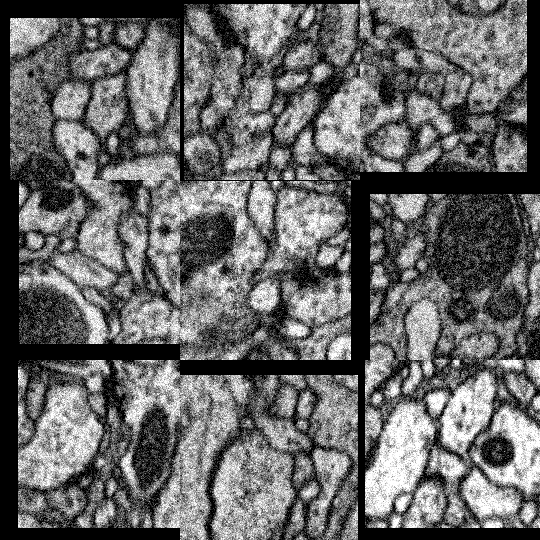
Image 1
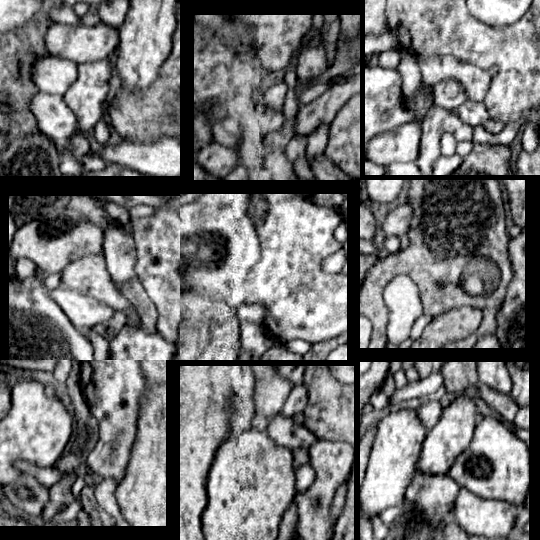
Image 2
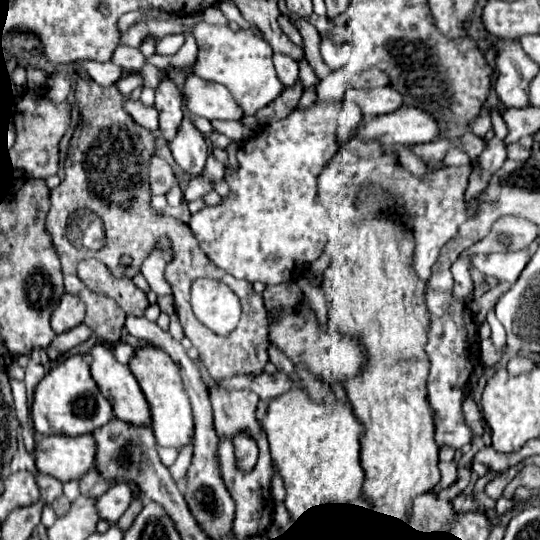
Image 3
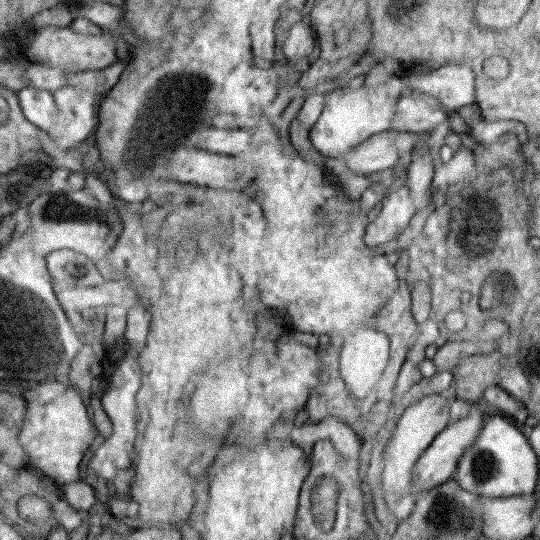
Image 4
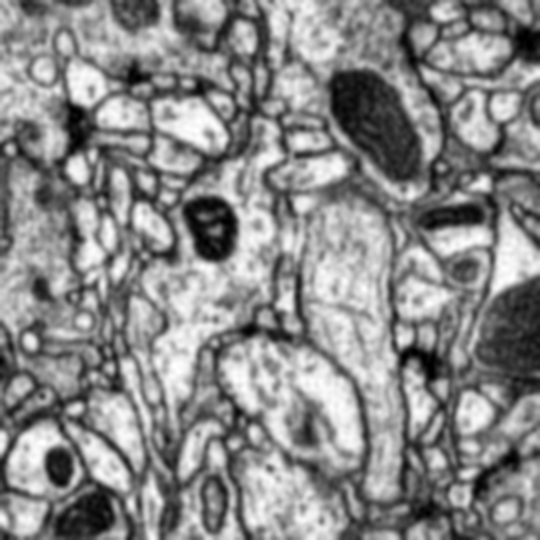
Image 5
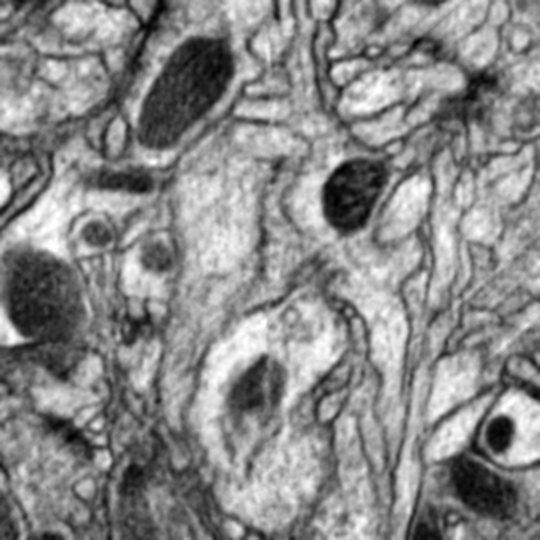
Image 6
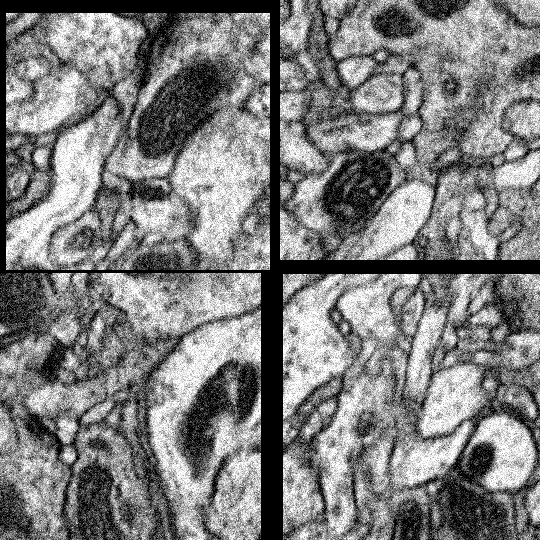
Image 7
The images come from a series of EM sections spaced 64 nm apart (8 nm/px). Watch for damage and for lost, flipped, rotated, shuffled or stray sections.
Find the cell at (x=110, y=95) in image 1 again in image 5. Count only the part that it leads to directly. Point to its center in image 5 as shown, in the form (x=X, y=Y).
(x=467, y=119)

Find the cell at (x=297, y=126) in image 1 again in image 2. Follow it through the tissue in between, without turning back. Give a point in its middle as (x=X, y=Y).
(x=311, y=117)

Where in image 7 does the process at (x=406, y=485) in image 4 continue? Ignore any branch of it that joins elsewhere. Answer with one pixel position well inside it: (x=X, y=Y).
(x=456, y=395)

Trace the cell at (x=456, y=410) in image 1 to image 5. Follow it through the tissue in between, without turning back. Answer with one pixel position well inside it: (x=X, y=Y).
(x=104, y=466)

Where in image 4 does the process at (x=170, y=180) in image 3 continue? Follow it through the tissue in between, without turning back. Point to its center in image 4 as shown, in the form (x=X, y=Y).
(x=436, y=229)

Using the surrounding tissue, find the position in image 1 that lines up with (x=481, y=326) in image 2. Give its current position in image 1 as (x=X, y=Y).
(x=506, y=352)

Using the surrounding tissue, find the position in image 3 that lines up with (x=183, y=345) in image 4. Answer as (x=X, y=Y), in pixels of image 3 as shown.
(x=395, y=306)

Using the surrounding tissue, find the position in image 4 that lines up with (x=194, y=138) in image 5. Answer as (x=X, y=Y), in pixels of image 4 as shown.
(x=345, y=138)

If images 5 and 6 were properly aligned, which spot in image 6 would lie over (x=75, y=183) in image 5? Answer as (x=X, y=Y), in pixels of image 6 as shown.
(x=488, y=151)

